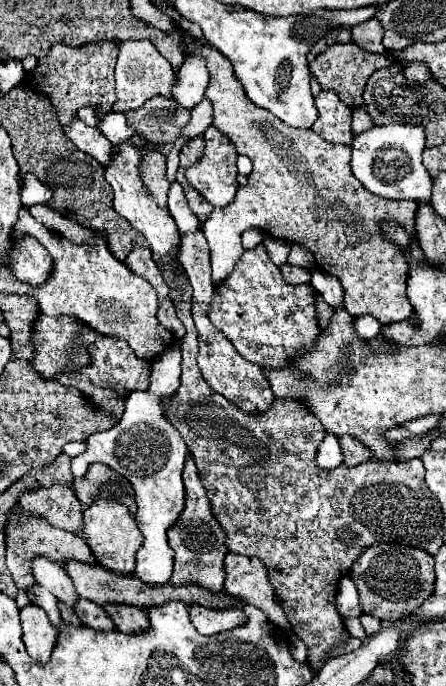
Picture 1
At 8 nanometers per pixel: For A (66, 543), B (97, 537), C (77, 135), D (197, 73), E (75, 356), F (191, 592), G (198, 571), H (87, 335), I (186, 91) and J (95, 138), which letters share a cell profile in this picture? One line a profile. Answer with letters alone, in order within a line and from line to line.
A
B
C J
D I
E H
F
G

